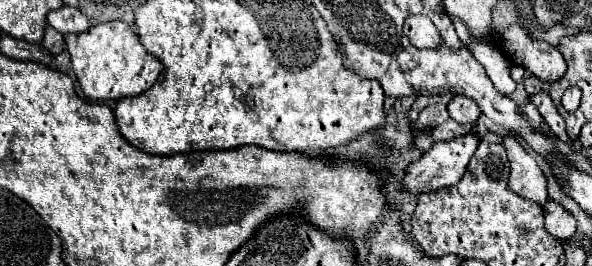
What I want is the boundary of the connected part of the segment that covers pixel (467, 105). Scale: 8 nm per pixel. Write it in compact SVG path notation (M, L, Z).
M453 96L453 100L447 104L447 110L449 116L459 124L475 124L481 114L479 106L465 96Z

